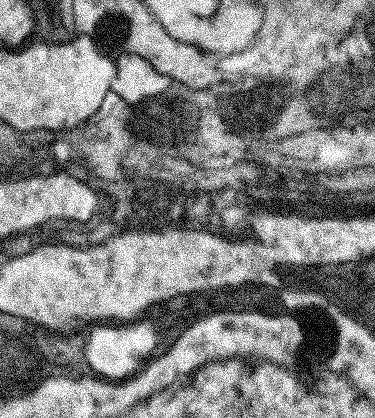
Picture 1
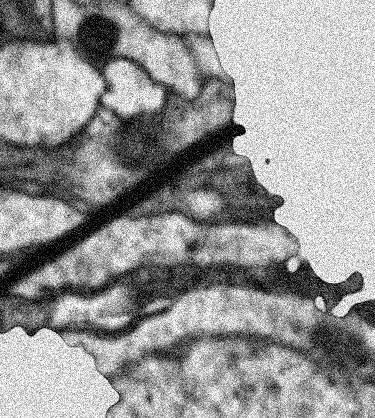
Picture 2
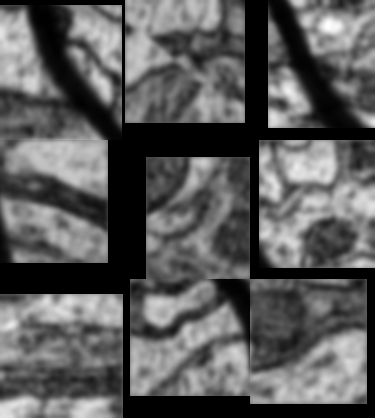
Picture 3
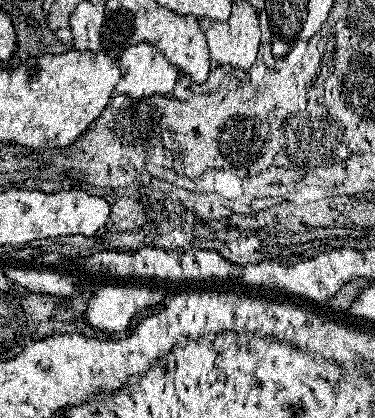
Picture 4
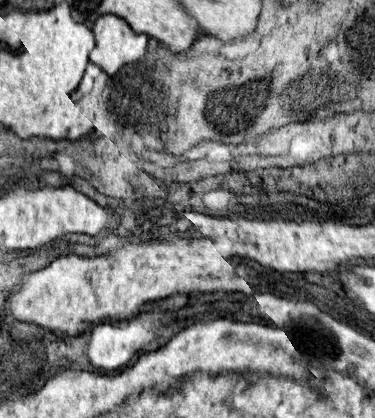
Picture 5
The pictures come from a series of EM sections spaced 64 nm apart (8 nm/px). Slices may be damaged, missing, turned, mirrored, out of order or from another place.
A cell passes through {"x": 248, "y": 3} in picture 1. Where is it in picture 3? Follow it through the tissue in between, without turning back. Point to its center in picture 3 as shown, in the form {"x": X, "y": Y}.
{"x": 316, "y": 164}

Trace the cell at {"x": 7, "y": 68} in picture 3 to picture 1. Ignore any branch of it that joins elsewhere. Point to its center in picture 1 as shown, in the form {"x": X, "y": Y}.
{"x": 58, "y": 88}

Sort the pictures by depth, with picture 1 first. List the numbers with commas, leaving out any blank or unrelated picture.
1, 5, 2, 4, 3

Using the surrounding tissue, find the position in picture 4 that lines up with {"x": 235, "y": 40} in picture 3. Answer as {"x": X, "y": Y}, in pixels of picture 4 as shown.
{"x": 124, "y": 236}

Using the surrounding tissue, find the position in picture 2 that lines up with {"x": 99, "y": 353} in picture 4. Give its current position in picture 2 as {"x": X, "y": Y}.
{"x": 102, "y": 346}

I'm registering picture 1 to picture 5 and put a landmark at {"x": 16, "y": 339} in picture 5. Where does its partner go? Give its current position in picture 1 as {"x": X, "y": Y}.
{"x": 7, "y": 332}

